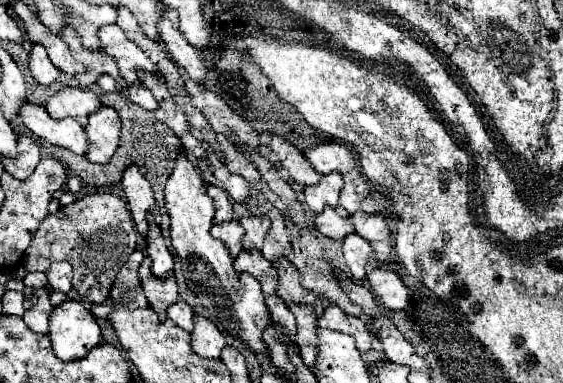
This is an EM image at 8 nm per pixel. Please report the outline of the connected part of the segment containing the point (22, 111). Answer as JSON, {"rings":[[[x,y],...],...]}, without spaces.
{"rings":[[[25,102],[19,108],[19,118],[35,136],[39,136],[51,144],[57,144],[61,148],[67,148],[77,156],[85,156],[87,136],[77,120],[73,120],[73,118],[53,120],[45,112],[43,106],[29,104],[29,102]]]}

